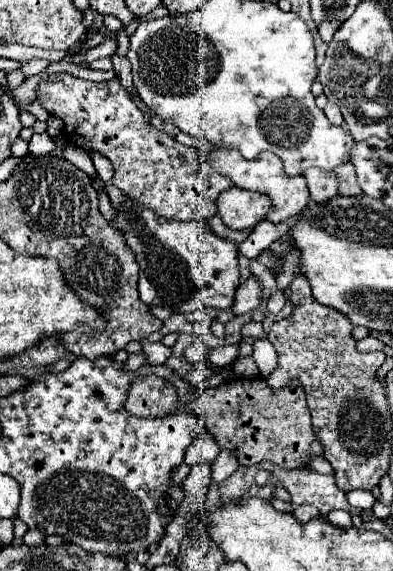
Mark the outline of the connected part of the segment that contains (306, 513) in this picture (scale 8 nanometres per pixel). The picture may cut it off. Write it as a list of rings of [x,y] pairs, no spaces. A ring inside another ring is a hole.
[[[303,505],[303,507],[297,507],[297,509],[293,511],[293,515],[297,517],[297,521],[307,523],[307,521],[311,521],[313,517],[317,517],[319,511],[317,511],[317,507],[313,507],[313,505]]]

